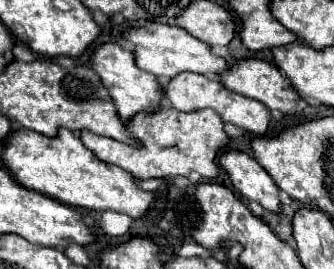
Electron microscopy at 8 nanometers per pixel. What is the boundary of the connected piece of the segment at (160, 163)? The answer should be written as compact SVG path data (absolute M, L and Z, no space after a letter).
M162 106L154 114L138 114L134 120L128 122L128 130L142 142L142 146L128 146L86 130L80 134L80 140L86 148L94 152L96 158L108 164L116 164L140 180L190 176L192 172L198 172L204 180L216 180L220 174L218 154L230 142L228 134L224 132L222 118L212 110L200 110L194 114Z

